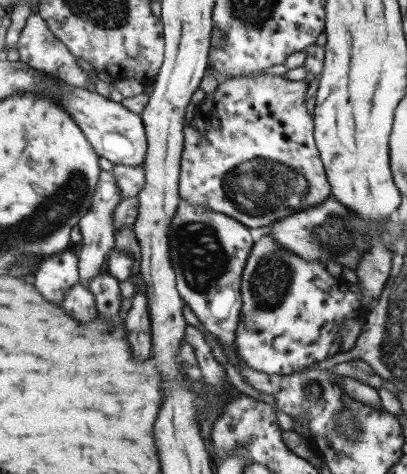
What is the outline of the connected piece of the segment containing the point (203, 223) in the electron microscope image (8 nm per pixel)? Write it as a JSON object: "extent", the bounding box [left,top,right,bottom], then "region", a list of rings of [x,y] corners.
{"extent":[167,197,254,355],"region":[[[181,197],[174,220],[167,232],[167,239],[183,303],[207,331],[221,344],[231,347],[237,355],[235,337],[243,305],[241,277],[254,244],[250,228],[231,216],[199,204],[190,204]]]}

